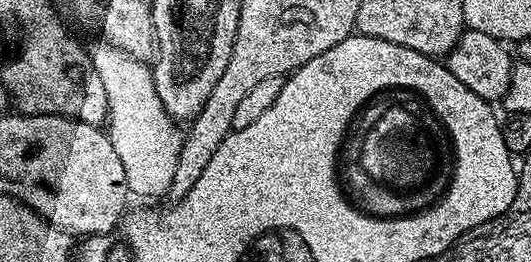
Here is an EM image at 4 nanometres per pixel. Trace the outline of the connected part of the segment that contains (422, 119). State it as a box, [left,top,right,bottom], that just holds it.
[341,90,453,218]

